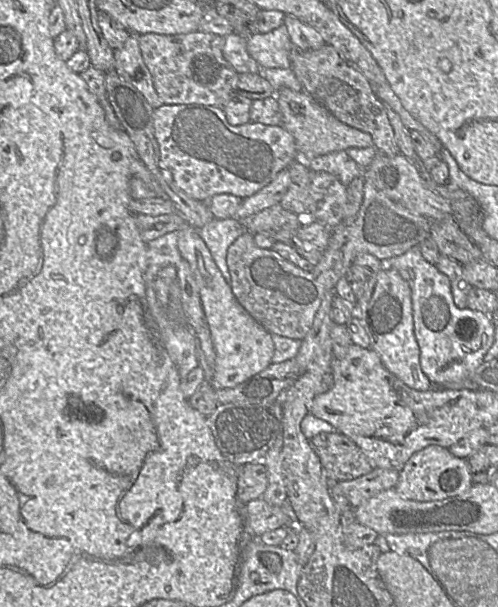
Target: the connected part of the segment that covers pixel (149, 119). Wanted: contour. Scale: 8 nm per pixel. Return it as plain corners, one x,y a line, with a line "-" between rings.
113,70
105,72
105,88
107,99
122,126
122,131
130,137
135,145
138,158
145,164
146,168
150,171
154,180
159,184
164,193
164,197
159,198
170,200
167,192
171,191
171,188
163,178
159,167
160,150
154,136
153,128
154,108
131,83
121,78

